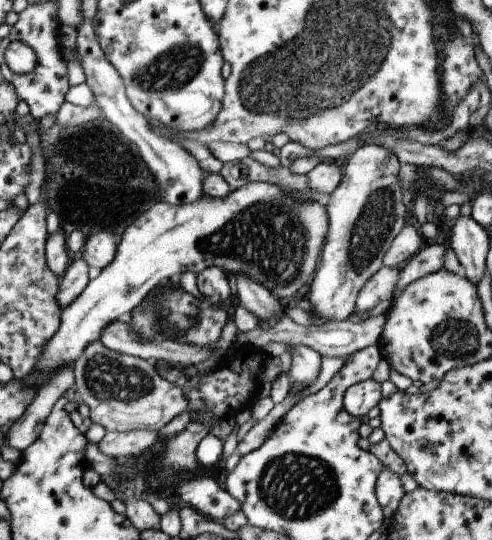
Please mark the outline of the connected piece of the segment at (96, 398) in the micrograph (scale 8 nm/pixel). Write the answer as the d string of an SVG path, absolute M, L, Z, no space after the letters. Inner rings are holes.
M99 340L89 343L73 361L76 397L89 408L88 418L108 431L157 431L186 411L189 400L177 387L157 375L152 362L107 349Z

